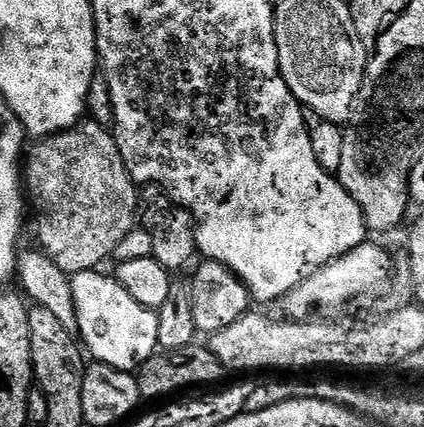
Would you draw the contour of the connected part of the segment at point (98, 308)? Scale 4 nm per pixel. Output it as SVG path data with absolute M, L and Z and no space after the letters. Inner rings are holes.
M95 269L72 275L80 341L93 362L102 362L116 370L136 372L152 354L158 353L158 311L139 304L139 300L133 299L116 277L109 275L108 278L101 273L100 269Z

